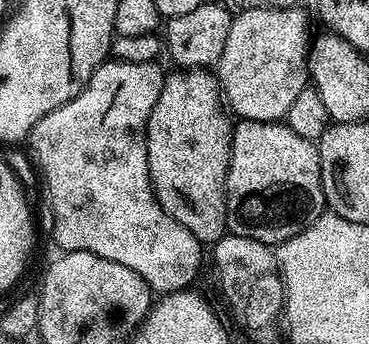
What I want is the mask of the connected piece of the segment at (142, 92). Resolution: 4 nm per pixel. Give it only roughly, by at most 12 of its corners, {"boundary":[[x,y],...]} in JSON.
{"boundary":[[104,62],[27,146],[61,252],[193,286],[205,248],[152,192],[166,71]]}

